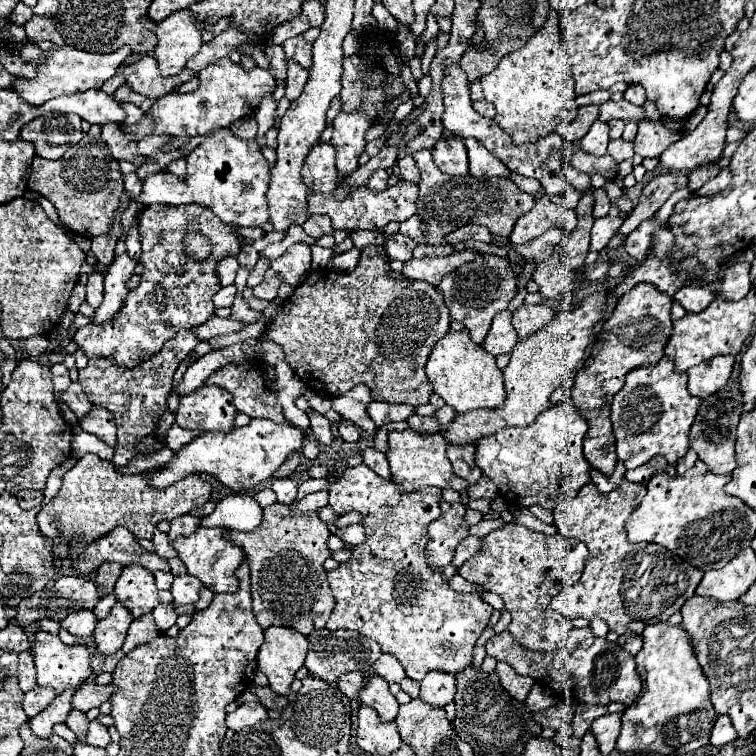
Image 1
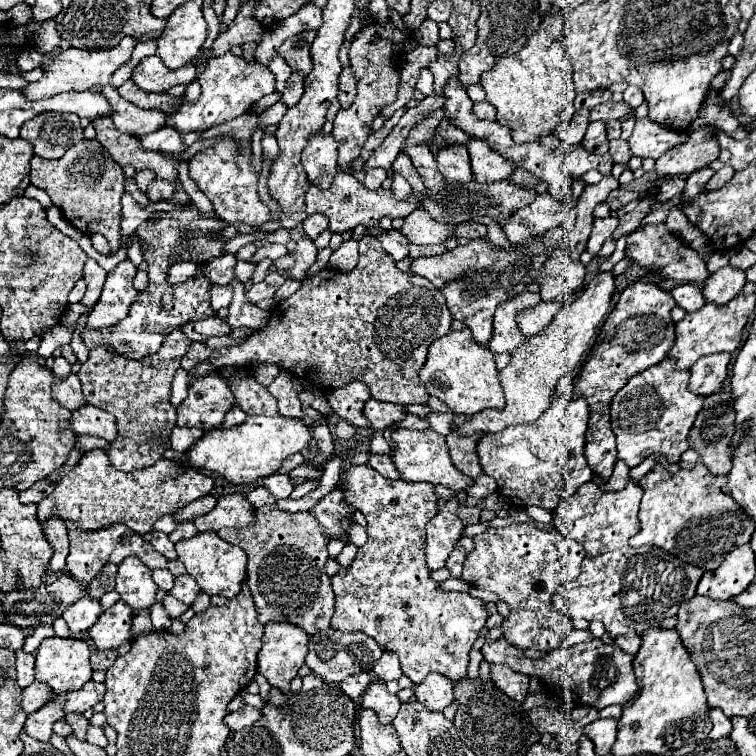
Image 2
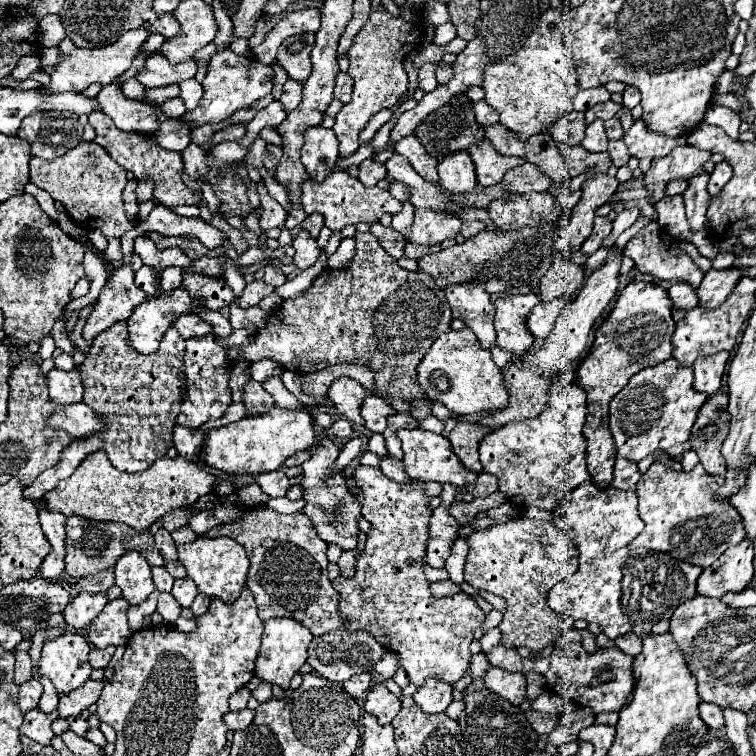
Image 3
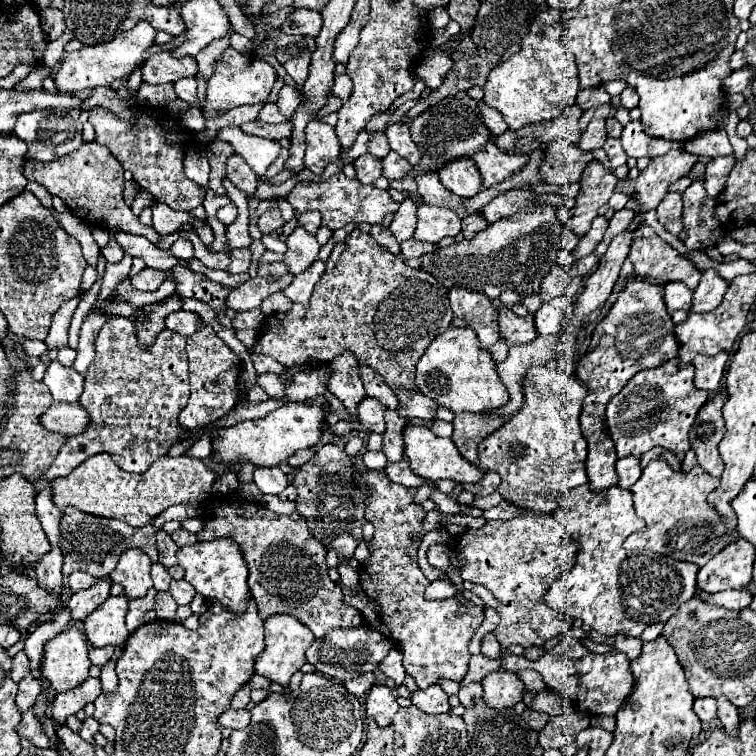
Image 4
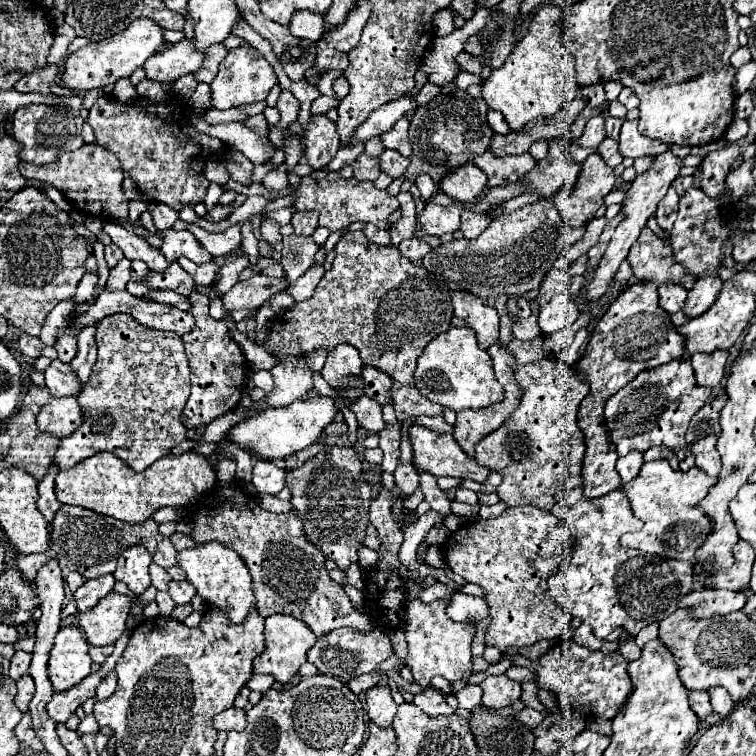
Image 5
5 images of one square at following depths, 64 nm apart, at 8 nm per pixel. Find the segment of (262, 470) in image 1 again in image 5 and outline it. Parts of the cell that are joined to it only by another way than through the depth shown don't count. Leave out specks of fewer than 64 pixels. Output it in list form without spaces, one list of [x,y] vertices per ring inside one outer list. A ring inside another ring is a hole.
[[[312,396],[312,398],[304,398],[304,400],[300,398],[288,406],[268,408],[256,416],[242,420],[234,428],[230,428],[228,438],[232,442],[236,442],[238,446],[242,446],[244,450],[254,450],[264,460],[286,458],[286,456],[292,456],[294,452],[300,452],[302,448],[308,448],[310,444],[314,444],[320,438],[322,430],[334,420],[336,414],[338,414],[336,398],[328,398],[328,396]]]

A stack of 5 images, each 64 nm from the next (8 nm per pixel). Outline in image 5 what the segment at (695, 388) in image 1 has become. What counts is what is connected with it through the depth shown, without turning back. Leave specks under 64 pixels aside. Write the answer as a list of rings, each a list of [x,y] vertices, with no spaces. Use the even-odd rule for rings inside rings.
[[[714,350],[710,354],[694,354],[690,360],[692,360],[694,374],[696,374],[696,384],[714,388],[720,384],[722,376],[724,376],[728,352]]]

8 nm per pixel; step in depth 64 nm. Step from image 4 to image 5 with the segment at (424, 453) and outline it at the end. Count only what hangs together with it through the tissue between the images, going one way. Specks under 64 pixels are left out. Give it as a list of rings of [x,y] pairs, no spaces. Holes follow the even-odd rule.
[[[412,424],[410,440],[414,450],[414,464],[434,476],[486,480],[490,470],[480,466],[472,456],[466,456],[452,434],[434,434],[426,426]]]

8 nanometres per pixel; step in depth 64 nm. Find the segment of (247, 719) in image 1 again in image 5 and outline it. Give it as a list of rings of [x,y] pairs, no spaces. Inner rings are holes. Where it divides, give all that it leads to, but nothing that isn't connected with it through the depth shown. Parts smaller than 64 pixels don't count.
[[[228,708],[220,714],[216,714],[212,718],[214,722],[214,728],[220,732],[228,732],[228,730],[244,730],[246,728],[246,712],[244,710],[238,710],[238,708]]]

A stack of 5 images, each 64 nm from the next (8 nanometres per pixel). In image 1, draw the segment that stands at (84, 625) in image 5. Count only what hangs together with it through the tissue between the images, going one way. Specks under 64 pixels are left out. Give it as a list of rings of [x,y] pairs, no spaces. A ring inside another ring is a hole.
[[[116,602],[114,608],[110,610],[110,614],[104,620],[98,620],[98,624],[96,624],[96,630],[92,634],[96,650],[102,654],[112,654],[112,652],[120,650],[126,640],[126,632],[128,632],[128,626],[132,620],[134,620],[132,612],[128,612],[128,608],[124,608],[124,604]]]

